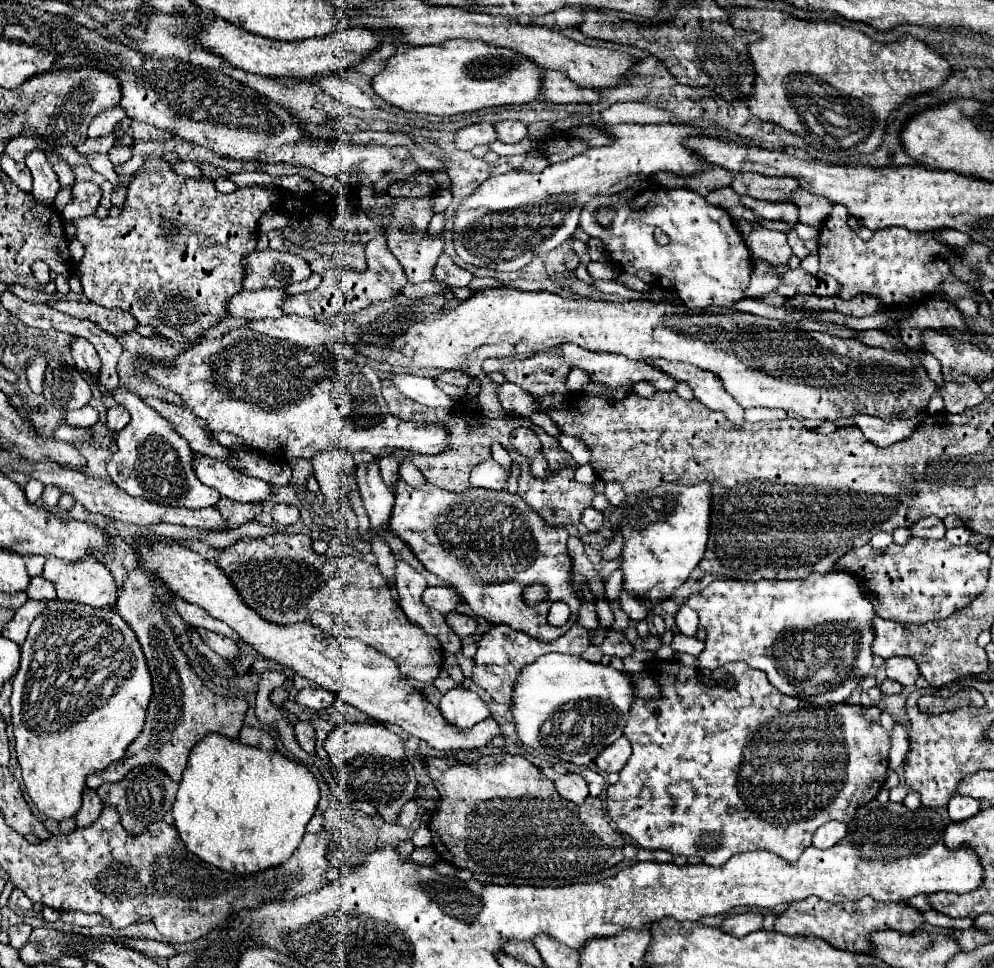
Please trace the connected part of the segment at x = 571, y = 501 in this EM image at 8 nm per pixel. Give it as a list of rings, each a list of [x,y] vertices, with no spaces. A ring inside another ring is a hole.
[[[565,467],[565,471],[557,471],[557,475],[551,475],[549,479],[533,479],[529,471],[525,469],[519,477],[519,495],[525,503],[529,503],[537,513],[549,523],[549,525],[577,525],[581,521],[583,509],[591,507],[593,491],[589,485],[579,485],[573,479],[575,467]]]

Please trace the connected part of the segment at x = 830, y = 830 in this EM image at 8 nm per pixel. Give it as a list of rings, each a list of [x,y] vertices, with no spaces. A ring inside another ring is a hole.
[[[829,821],[829,823],[821,825],[815,831],[815,835],[813,835],[813,847],[817,847],[817,849],[829,849],[837,841],[843,839],[845,831],[847,831],[845,823],[841,823],[841,821]]]

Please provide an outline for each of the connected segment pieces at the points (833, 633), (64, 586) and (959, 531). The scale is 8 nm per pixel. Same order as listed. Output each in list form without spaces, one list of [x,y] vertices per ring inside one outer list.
[[[829,571],[825,575],[811,575],[809,579],[799,579],[799,581],[763,581],[763,579],[761,581],[723,581],[723,579],[717,579],[705,591],[691,595],[687,603],[689,603],[689,607],[693,607],[699,613],[701,627],[707,629],[705,651],[697,657],[701,669],[715,669],[715,667],[729,663],[729,661],[745,661],[753,669],[765,671],[771,685],[775,685],[781,693],[785,693],[789,697],[803,697],[805,695],[805,701],[811,701],[811,703],[827,703],[827,701],[845,701],[853,693],[853,689],[869,675],[869,671],[873,667],[873,655],[871,655],[873,629],[869,627],[869,623],[875,617],[873,601],[869,599],[869,595],[863,593],[861,581],[851,573]]]
[[[87,555],[83,561],[75,561],[75,563],[67,563],[57,557],[47,557],[43,577],[53,583],[57,591],[57,599],[63,601],[85,603],[91,607],[111,607],[111,603],[117,599],[117,587],[109,569],[103,563],[99,563],[93,555]]]
[[[957,527],[957,529],[949,529],[947,531],[947,535],[945,535],[945,539],[947,541],[951,541],[953,545],[963,545],[963,543],[967,543],[967,539],[971,537],[971,531],[967,529],[967,527]]]

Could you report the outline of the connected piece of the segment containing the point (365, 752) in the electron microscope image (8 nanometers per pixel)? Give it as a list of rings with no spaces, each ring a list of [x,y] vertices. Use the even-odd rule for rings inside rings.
[[[343,723],[327,735],[325,751],[333,767],[333,779],[359,801],[371,803],[387,823],[393,823],[401,807],[415,795],[415,771],[405,757],[403,741],[383,725]]]

